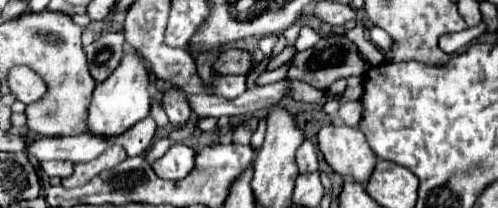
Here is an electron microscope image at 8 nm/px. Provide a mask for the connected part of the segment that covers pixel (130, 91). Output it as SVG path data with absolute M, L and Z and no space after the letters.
M127 46L119 66L113 70L113 74L105 82L99 82L93 92L93 100L89 106L89 132L103 134L103 136L121 134L127 128L131 128L135 122L147 118L151 110L149 82L151 82L151 76L145 66L145 58L141 58L137 50Z

